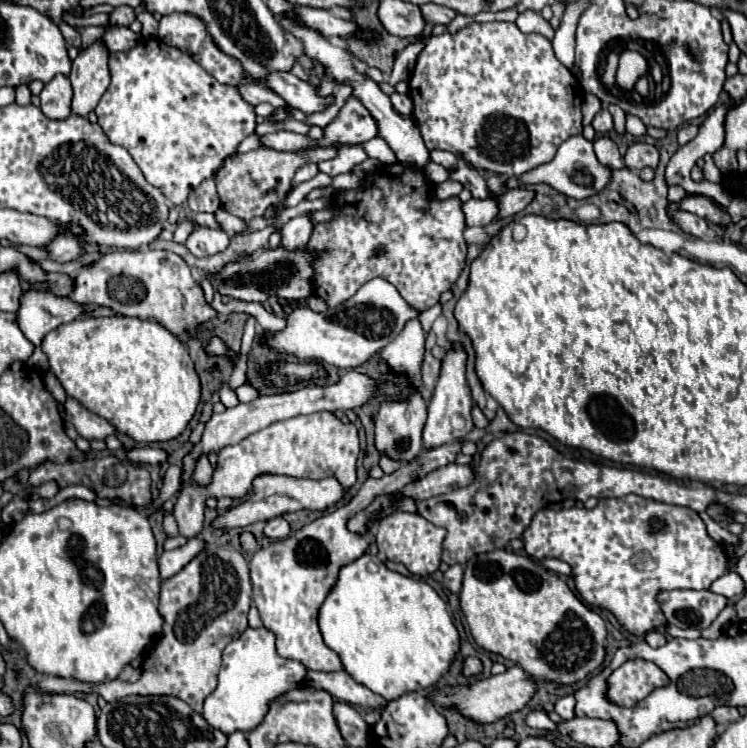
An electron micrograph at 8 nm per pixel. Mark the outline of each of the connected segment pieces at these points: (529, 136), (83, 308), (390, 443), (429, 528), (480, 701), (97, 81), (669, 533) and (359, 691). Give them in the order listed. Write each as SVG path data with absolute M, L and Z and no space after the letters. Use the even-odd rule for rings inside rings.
M472 22L466 28L458 30L456 34L444 32L440 36L432 36L430 42L426 44L426 48L420 52L418 60L416 60L416 68L410 76L410 98L414 102L414 120L422 132L422 138L426 140L428 148L438 148L438 150L448 150L452 154L462 154L476 170L484 170L484 172L496 172L502 176L522 176L528 170L534 170L536 166L550 162L554 158L554 152L558 150L558 146L568 140L570 136L582 134L582 98L584 98L584 90L580 86L580 82L576 80L576 76L562 64L558 62L558 58L554 56L552 44L546 36L542 34L524 34L518 30L516 24L510 22Z
M28 288L22 298L20 298L20 308L16 312L16 322L18 322L18 328L22 330L22 334L34 344L34 352L30 356L30 360L26 362L28 368L34 368L38 372L46 372L50 366L48 366L48 356L42 352L42 340L44 336L58 328L60 324L64 322L72 322L84 314L88 314L92 310L90 304L78 304L66 296L54 296L54 292L50 290L38 290L38 288Z
M412 394L408 400L386 400L380 406L380 412L376 416L376 450L382 456L388 456L392 460L414 460L418 452L422 450L422 428L426 422L426 402L420 394Z
M394 512L386 518L382 518L376 526L376 546L378 556L382 560L402 562L414 576L426 576L438 570L440 556L442 556L442 540L444 530L424 520L420 514L408 514L408 512Z
M514 664L504 674L478 680L476 684L466 686L466 688L454 688L454 692L452 690L436 690L436 692L428 694L428 698L436 706L454 706L464 716L484 724L484 722L496 722L496 720L504 718L506 714L522 710L536 696L536 692L538 692L538 684L532 680L532 676L524 668Z
M100 42L82 50L72 62L70 82L74 90L72 112L76 116L88 116L110 84L108 52Z
M636 494L622 498L602 498L596 508L568 508L568 510L540 510L536 512L532 524L524 532L526 552L530 558L540 560L540 556L556 556L572 566L574 582L582 598L594 606L608 608L620 620L620 624L632 634L646 634L664 624L662 610L656 604L658 590L706 590L710 584L726 574L728 556L722 544L714 542L698 512L682 506L660 504L646 500ZM648 520L664 520L664 530L658 534L648 532Z
M346 670L338 672L306 672L306 684L316 690L326 690L332 698L362 708L384 708L386 700L366 686L352 680Z

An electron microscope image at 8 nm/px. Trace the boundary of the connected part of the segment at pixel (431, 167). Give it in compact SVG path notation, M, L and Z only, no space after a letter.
M430 162L430 164L426 164L426 168L422 168L422 170L424 170L424 174L428 176L428 180L430 180L432 184L440 184L440 182L448 180L448 172L446 172L440 164Z

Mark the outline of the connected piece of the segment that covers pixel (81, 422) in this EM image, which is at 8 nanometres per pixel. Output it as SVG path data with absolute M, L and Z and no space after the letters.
M68 398L68 400L66 400L64 410L66 410L64 420L66 420L68 424L72 424L72 426L78 430L78 434L80 434L82 438L86 438L86 440L92 440L92 438L104 440L108 434L116 434L114 426L112 426L108 420L104 420L104 418L96 416L94 412L86 410L86 408L84 408L78 400L74 400L74 398Z

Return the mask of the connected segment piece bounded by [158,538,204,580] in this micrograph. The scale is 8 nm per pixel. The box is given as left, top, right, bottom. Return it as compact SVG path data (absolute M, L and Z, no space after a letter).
M190 538L184 546L180 546L176 550L170 550L170 552L164 552L160 556L160 560L158 560L158 564L160 564L160 580L166 580L166 578L174 576L178 570L182 570L202 548L204 548L202 540Z

